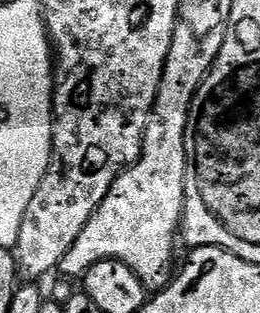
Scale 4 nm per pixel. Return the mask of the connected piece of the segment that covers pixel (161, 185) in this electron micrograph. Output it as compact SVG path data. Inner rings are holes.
M186 21L175 24L161 85L143 134L143 152L132 167L119 174L105 201L101 201L85 229L81 229L81 237L73 241L73 249L61 257L57 268L60 276L79 281L97 261L116 259L137 273L148 292L158 293L171 282L171 262L175 259L175 239L177 243L187 188L185 129L197 89L211 72L222 44L222 30L198 35Z

